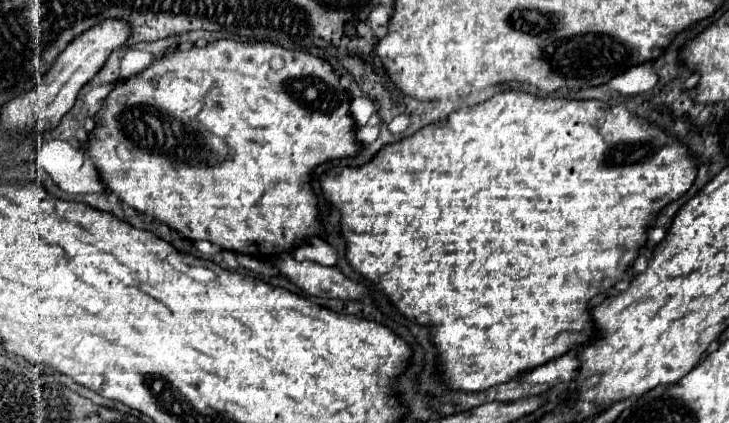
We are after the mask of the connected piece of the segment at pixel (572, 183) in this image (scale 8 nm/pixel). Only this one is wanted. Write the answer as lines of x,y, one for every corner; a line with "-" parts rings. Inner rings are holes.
508,90
478,106
456,110
446,120
430,124
410,138
384,146
378,156
362,168
332,168
320,178
320,184
324,196
342,214
342,226
346,226
346,258
350,266
370,280
378,292
388,296
408,320
432,328
432,340
440,352
438,370
448,386
454,390
480,392
496,384
516,380
552,358
566,354
574,346
582,346
592,340
596,334
596,326
590,316
592,298
622,280
628,266
632,266
640,250
646,246
650,218
666,204
686,194
696,178
696,172
698,160
694,156
690,158
688,148
676,136
634,116
624,106
604,106
600,100
538,98
528,92

